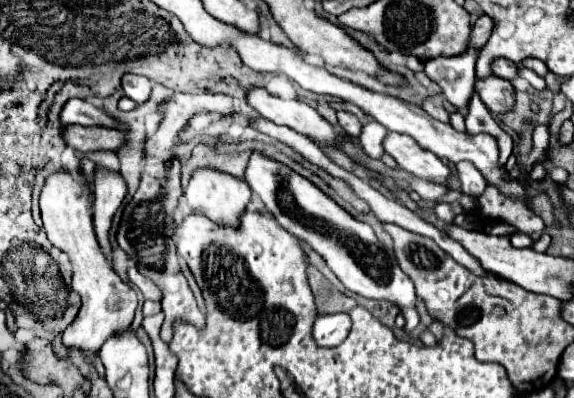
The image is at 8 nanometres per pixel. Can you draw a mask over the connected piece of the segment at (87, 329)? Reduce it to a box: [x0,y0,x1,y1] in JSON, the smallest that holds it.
[39,165,137,351]

